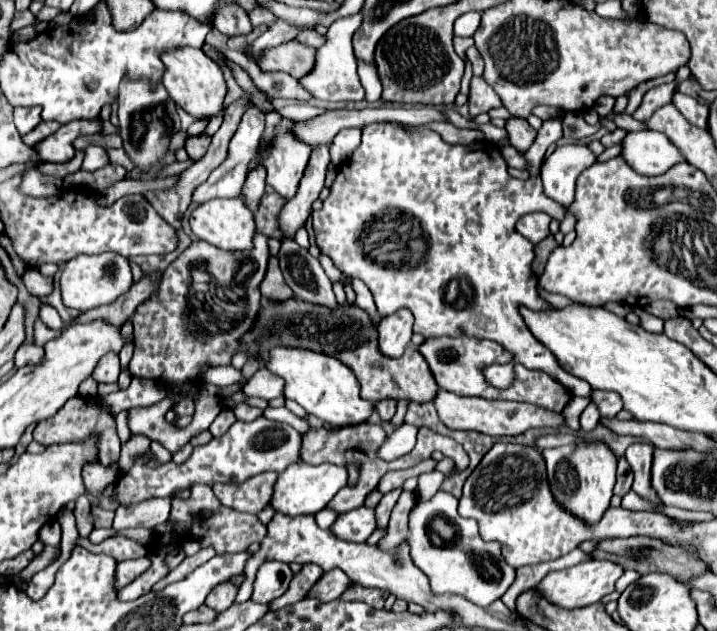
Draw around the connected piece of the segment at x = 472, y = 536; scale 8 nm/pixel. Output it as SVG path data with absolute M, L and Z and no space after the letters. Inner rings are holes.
M436 492L432 500L418 498L410 512L410 536L406 540L410 544L412 562L430 578L434 594L460 594L478 606L490 606L500 600L514 582L514 568L510 568L502 558L498 542L484 542L478 534L478 522L462 518L458 514L458 500L448 492Z

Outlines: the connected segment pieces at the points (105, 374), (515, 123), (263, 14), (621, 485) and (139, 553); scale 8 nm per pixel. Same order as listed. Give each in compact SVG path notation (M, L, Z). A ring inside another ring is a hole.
M106 354L106 356L98 362L92 378L94 378L98 384L108 384L108 382L116 382L116 380L118 380L118 374L120 374L118 356L116 356L116 354Z
M512 118L512 120L508 120L506 132L508 132L510 144L512 144L520 154L524 154L524 152L532 146L532 142L534 142L534 138L536 138L536 134L538 134L534 128L528 126L528 122L526 122L524 118Z
M258 6L258 10L250 10L248 18L250 18L252 26L262 26L262 24L270 26L276 20L276 16L272 12L268 12L266 8L260 8L260 6Z
M620 458L618 460L618 482L616 482L616 488L614 488L614 494L618 496L624 496L626 492L630 492L632 488L632 470L626 462L626 458Z
M78 536L76 544L84 546L86 550L90 552L104 552L108 556L112 556L116 562L122 562L122 560L132 560L132 558L142 558L148 554L148 546L142 546L130 538L124 538L124 536L114 536L114 538L108 538L104 540L102 544L92 544L88 538L82 538Z

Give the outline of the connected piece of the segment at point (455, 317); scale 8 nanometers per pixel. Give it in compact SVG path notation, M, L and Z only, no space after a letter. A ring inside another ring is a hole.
M382 122L364 126L360 146L352 154L350 162L346 160L340 164L338 176L328 198L324 200L324 208L312 214L312 222L320 252L330 256L340 272L350 278L360 278L368 286L382 316L390 316L400 308L408 308L416 318L414 332L422 334L424 338L466 334L494 340L514 354L514 362L524 364L530 370L544 370L564 384L574 396L588 398L592 394L588 382L578 380L562 370L554 360L554 354L536 338L532 338L532 332L526 328L520 316L520 306L530 306L532 310L544 310L550 306L536 292L536 276L530 268L534 260L534 244L530 244L514 228L520 216L536 210L560 222L566 214L562 206L544 196L538 176L530 180L512 178L508 174L508 164L500 156L496 144L478 140L468 146L452 146L432 130L406 132L400 128L400 124ZM386 210L402 210L402 214L410 214L410 218L418 218L422 222L422 230L426 230L430 246L426 250L426 258L416 268L402 266L402 270L394 270L390 266L378 266L362 254L362 244L358 242L362 226L366 226L366 222L374 222L374 218L382 218Z

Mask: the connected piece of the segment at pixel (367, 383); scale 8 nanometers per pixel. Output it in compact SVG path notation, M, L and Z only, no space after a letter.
M262 298L262 310L260 310L252 330L244 336L242 350L248 348L250 356L258 354L262 358L266 358L264 354L268 354L270 348L274 348L274 346L298 346L298 348L310 348L310 350L330 354L354 370L354 374L362 386L362 398L370 400L374 404L380 400L386 400L386 398L408 400L408 402L432 402L436 398L438 384L434 384L434 376L430 374L426 360L422 358L422 354L416 348L408 348L406 356L400 356L400 358L384 358L384 354L380 354L380 350L378 350L378 332L370 324L368 314L364 310L360 310L358 306L346 304L340 308L342 310L332 312L326 306L318 306L318 304L304 304L304 302L292 302L292 300L272 304L266 298Z

